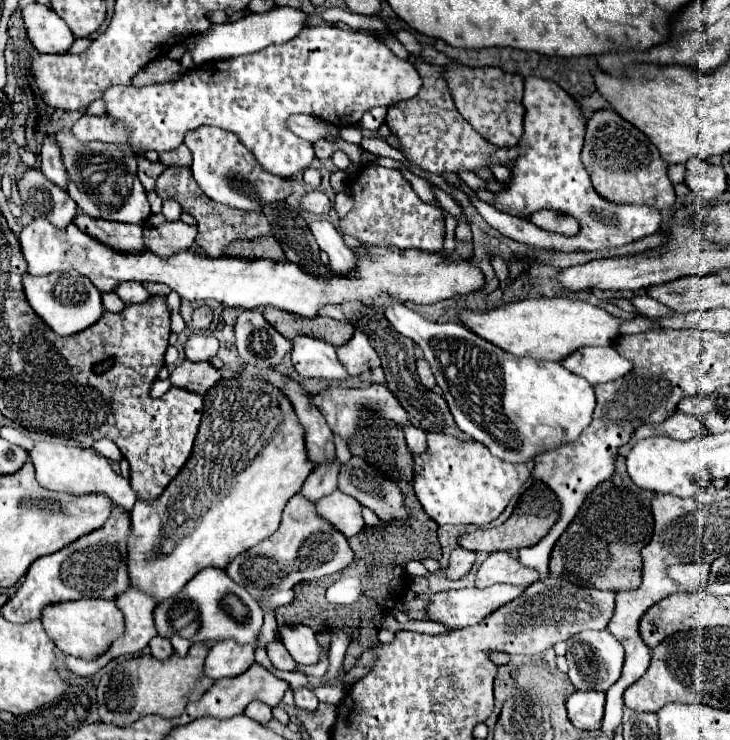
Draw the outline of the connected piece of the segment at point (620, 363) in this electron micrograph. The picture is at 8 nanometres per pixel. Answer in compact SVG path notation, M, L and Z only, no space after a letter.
M612 346L580 348L580 352L572 352L572 356L568 356L568 360L560 360L560 364L590 384L610 382L632 370L632 364L624 360Z

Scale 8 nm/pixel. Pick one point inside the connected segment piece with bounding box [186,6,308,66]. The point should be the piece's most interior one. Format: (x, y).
(256, 31)

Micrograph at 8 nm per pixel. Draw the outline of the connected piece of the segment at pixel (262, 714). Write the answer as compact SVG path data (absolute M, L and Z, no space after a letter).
M252 702L252 704L248 704L248 708L246 708L246 712L244 712L246 716L250 716L252 720L258 720L260 724L268 724L268 720L272 720L272 708L268 706L268 704L264 704L264 702Z

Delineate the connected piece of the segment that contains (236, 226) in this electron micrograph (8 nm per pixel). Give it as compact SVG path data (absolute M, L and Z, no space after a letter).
M190 166L166 168L156 180L156 194L162 200L166 200L166 198L178 200L182 210L196 218L196 224L198 224L196 244L204 250L204 254L208 254L212 258L224 256L224 248L236 238L252 240L256 236L268 236L270 234L270 224L262 212L240 212L236 208L228 208L228 206L216 204L214 200L208 200L208 196L204 196L204 192L200 192L200 186L196 184L196 180L192 180Z

